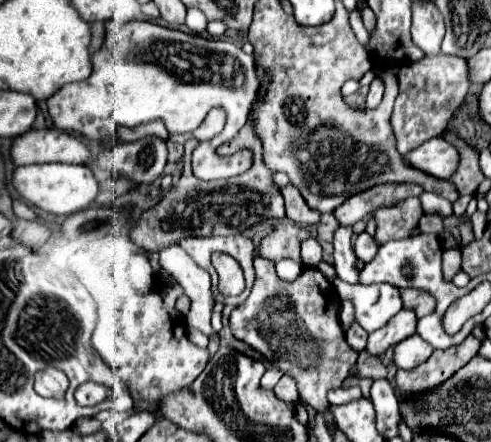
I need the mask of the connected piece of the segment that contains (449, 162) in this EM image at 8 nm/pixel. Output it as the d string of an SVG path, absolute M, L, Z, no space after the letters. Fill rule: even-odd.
M436 137L416 147L412 155L404 155L404 159L412 167L418 167L420 171L426 171L438 179L450 179L458 169L460 153L454 145L450 145L442 137Z

